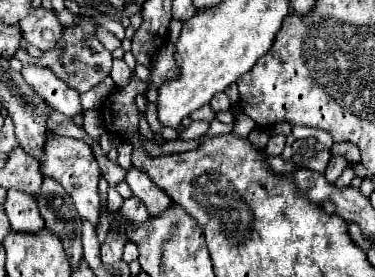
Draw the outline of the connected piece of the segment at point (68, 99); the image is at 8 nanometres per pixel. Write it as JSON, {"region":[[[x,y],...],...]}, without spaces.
{"region":[[[24,65],[22,77],[54,111],[70,119],[74,115],[84,115],[80,95],[74,89],[70,89],[62,79],[58,79],[54,73],[50,73],[50,69],[40,65]]]}

